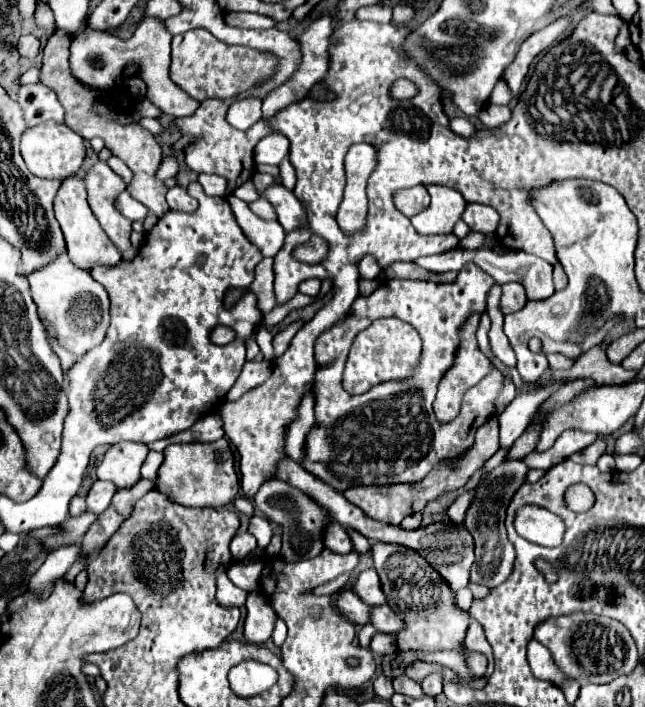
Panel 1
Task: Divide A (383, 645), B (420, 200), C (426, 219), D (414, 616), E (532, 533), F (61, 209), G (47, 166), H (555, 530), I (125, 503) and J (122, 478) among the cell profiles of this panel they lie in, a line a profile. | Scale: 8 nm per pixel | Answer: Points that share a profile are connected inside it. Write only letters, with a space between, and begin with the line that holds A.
A
B
C
D
E H
F
G
I
J

